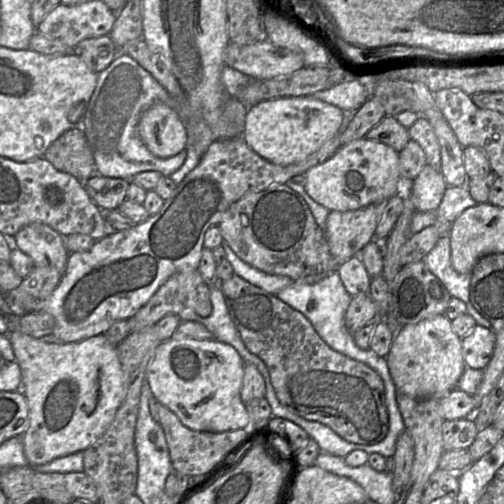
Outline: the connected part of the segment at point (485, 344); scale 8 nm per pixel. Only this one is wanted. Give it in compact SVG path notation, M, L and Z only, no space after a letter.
M476 325L462 340L463 359L466 367L484 370L488 365L496 344L496 334Z

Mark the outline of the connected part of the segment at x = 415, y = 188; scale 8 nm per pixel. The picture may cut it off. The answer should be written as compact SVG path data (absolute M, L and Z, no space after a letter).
M426 164L409 184L410 198L416 211L436 211L448 185L441 171Z

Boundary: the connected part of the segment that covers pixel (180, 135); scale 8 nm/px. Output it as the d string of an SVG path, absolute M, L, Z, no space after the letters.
M156 102L143 112L138 135L148 150L159 158L170 158L185 150L188 138L178 113L163 102Z

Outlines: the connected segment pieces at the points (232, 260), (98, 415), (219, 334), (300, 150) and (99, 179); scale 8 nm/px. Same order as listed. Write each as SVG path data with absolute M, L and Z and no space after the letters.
M225 241L221 245L224 248L227 260L232 265L234 275L241 277L250 284L276 296L279 291L295 282L287 276L262 272L242 261Z
M9 332L8 337L20 366L21 391L29 409L29 427L22 435L22 440L30 466L84 452L107 431L126 396L127 378L117 347L109 342L105 334L75 343L43 341L21 332Z
M216 282L210 284L210 301L212 305L211 315L201 317L193 309L187 308L179 314L181 321L194 321L203 324L211 332L214 340L234 347L245 364L254 365L263 376L265 383L269 383L265 363L244 345L230 317L225 297Z
M313 96L274 98L248 108L242 137L265 160L276 165L290 165L303 161L333 138L344 117L343 110Z
M95 174L85 182L92 201L104 212L118 209L127 199L130 180L110 178Z

